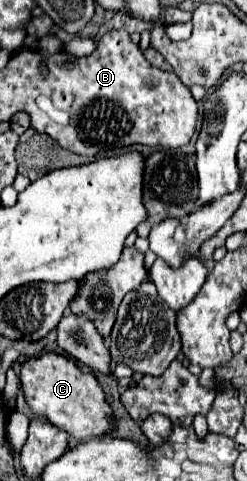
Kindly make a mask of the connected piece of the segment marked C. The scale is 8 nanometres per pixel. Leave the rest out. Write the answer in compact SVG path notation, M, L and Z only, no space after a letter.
M45 351L39 357L23 361L21 389L27 405L37 417L51 421L59 429L65 429L75 441L87 441L89 437L97 437L113 429L113 413L105 401L97 377L91 371L81 371L75 361L59 353Z

